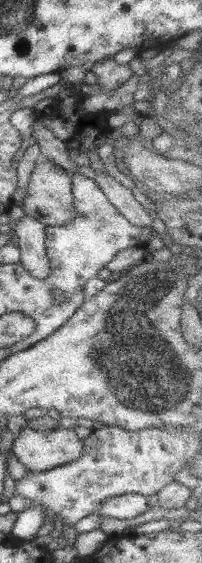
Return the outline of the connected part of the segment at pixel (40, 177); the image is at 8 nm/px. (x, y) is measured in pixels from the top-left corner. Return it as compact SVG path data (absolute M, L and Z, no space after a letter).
M37 160L32 170L27 195L21 206L27 216L31 215L45 226L57 226L73 220L76 212L73 206L72 176L63 170L63 167L56 165L52 160Z

